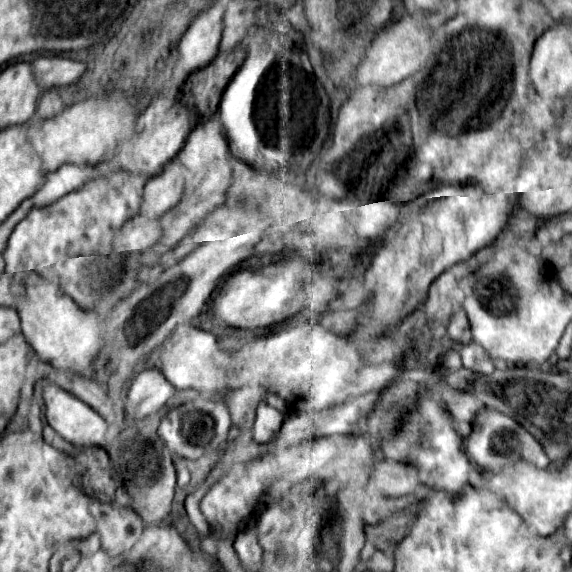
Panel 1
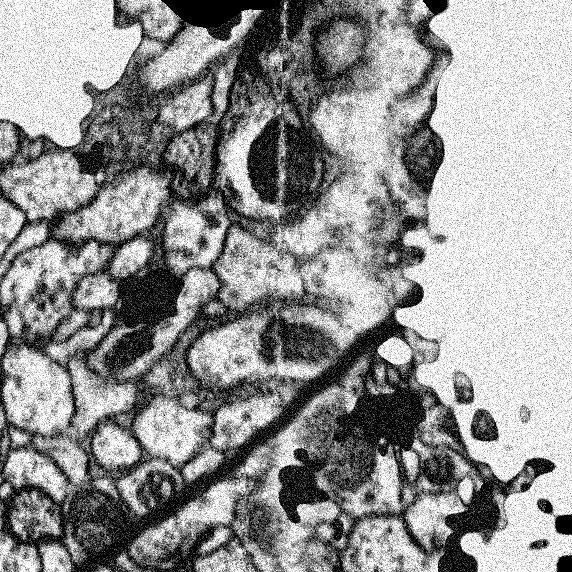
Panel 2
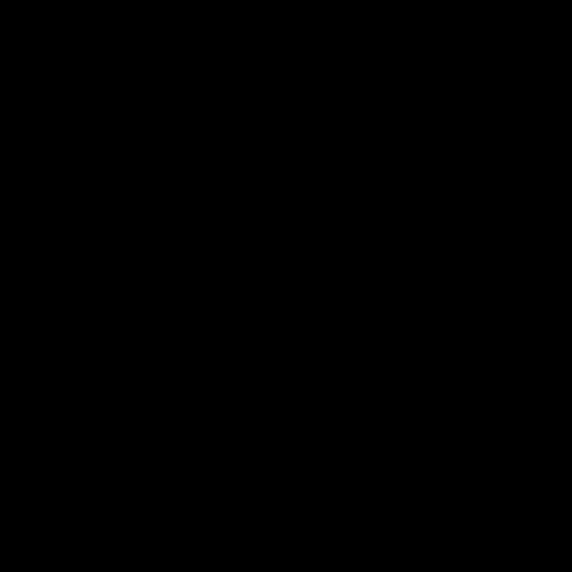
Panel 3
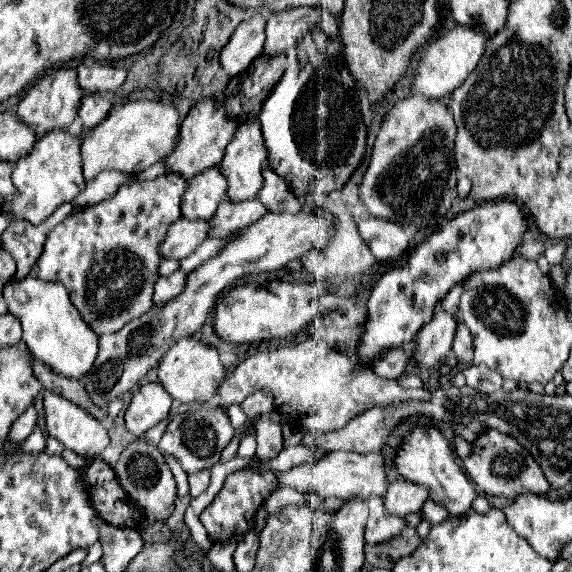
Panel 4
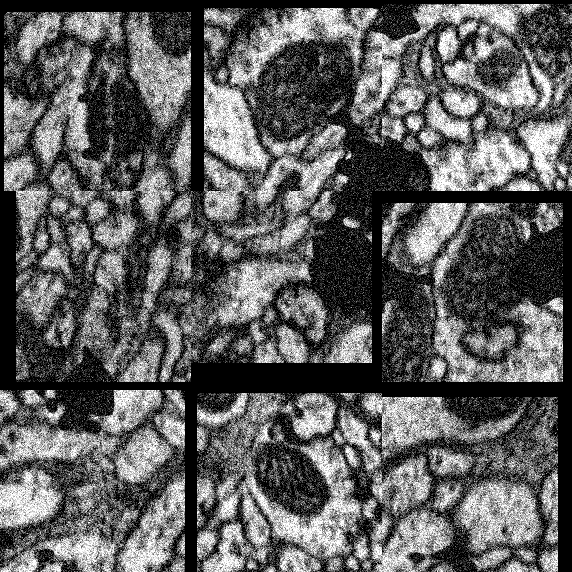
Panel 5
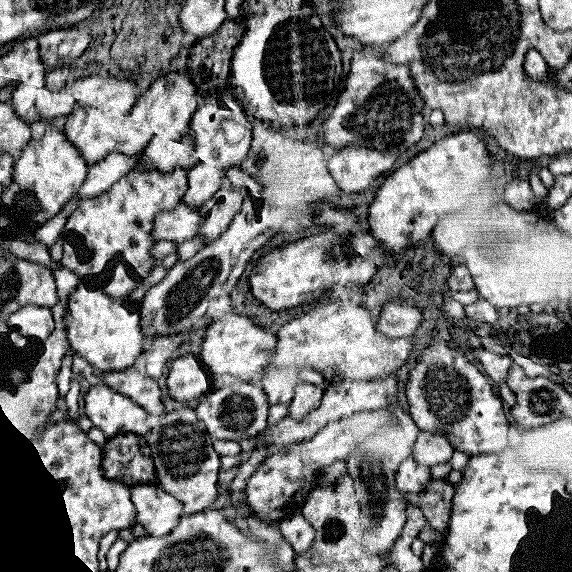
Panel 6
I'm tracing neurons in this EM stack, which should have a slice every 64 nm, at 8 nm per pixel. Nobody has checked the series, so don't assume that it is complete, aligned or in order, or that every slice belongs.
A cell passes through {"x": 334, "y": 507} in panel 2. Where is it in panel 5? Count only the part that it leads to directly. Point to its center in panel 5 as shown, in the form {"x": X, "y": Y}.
{"x": 407, "y": 100}

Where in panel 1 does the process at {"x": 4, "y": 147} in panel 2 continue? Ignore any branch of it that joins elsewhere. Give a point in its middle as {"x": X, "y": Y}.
{"x": 9, "y": 99}

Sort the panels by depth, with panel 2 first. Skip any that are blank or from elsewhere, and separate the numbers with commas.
2, 6, 1, 4, 5

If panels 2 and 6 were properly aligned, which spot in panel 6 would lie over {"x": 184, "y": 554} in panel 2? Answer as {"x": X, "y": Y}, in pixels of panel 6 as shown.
{"x": 299, "y": 501}

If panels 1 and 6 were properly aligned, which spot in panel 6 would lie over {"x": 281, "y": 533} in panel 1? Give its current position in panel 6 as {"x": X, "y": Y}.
{"x": 328, "y": 510}

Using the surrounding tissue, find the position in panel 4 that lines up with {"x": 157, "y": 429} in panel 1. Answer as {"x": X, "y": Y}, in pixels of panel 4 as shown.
{"x": 158, "y": 442}

